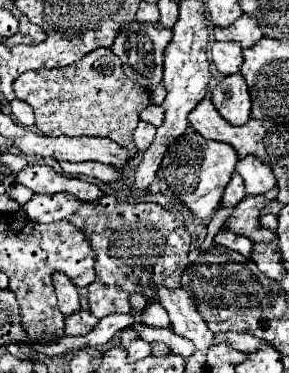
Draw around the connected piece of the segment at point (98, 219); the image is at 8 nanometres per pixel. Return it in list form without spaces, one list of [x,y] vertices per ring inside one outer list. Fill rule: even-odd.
[[[67,192],[61,194],[53,194],[53,196],[41,196],[41,194],[33,194],[31,202],[23,204],[23,212],[37,222],[57,222],[57,220],[69,220],[71,224],[77,224],[79,228],[83,228],[85,236],[91,240],[93,250],[97,254],[95,258],[95,272],[97,278],[93,284],[87,286],[87,300],[89,300],[89,308],[97,318],[109,316],[109,314],[131,314],[131,296],[133,294],[141,294],[147,298],[147,302],[157,302],[157,288],[165,286],[165,288],[179,288],[179,280],[181,274],[187,266],[187,254],[189,254],[189,246],[191,246],[191,234],[185,228],[185,224],[173,216],[167,208],[153,204],[153,202],[121,202],[113,196],[101,196],[95,202],[83,202],[77,200],[75,196],[69,196]],[[141,286],[149,286],[153,296],[149,298],[147,294],[143,294]]]

